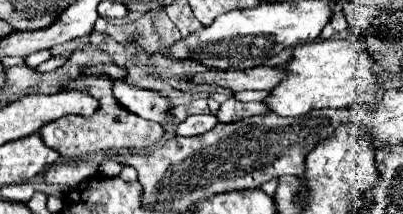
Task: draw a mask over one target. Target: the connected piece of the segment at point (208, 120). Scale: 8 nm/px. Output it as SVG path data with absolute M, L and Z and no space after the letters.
M193 114L177 126L176 133L179 136L200 135L211 130L217 123L213 114Z

